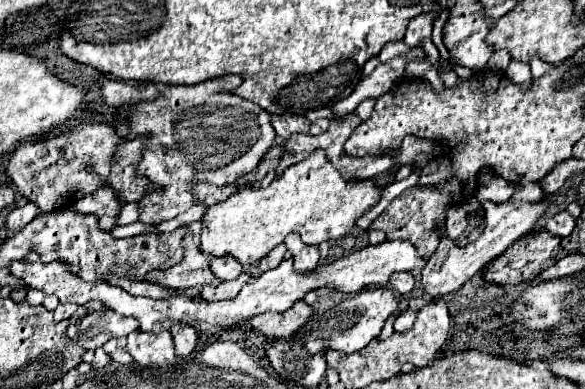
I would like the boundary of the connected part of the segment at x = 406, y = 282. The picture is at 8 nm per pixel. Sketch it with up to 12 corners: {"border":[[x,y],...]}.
{"border":[[394,273],[390,277],[398,293],[406,295],[414,289],[410,273]]}

